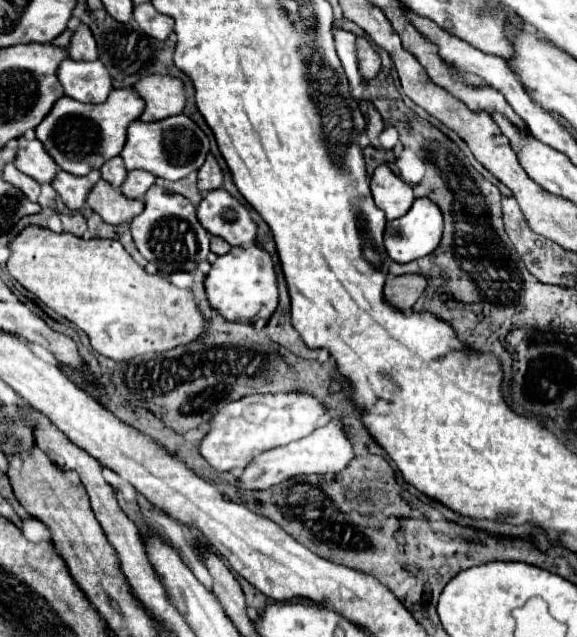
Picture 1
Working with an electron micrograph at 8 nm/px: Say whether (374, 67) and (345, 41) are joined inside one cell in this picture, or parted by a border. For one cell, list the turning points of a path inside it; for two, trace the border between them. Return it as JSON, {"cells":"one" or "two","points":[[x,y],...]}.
{"cells":"two","points":[[357,37],[356,50],[358,64],[364,80]]}

